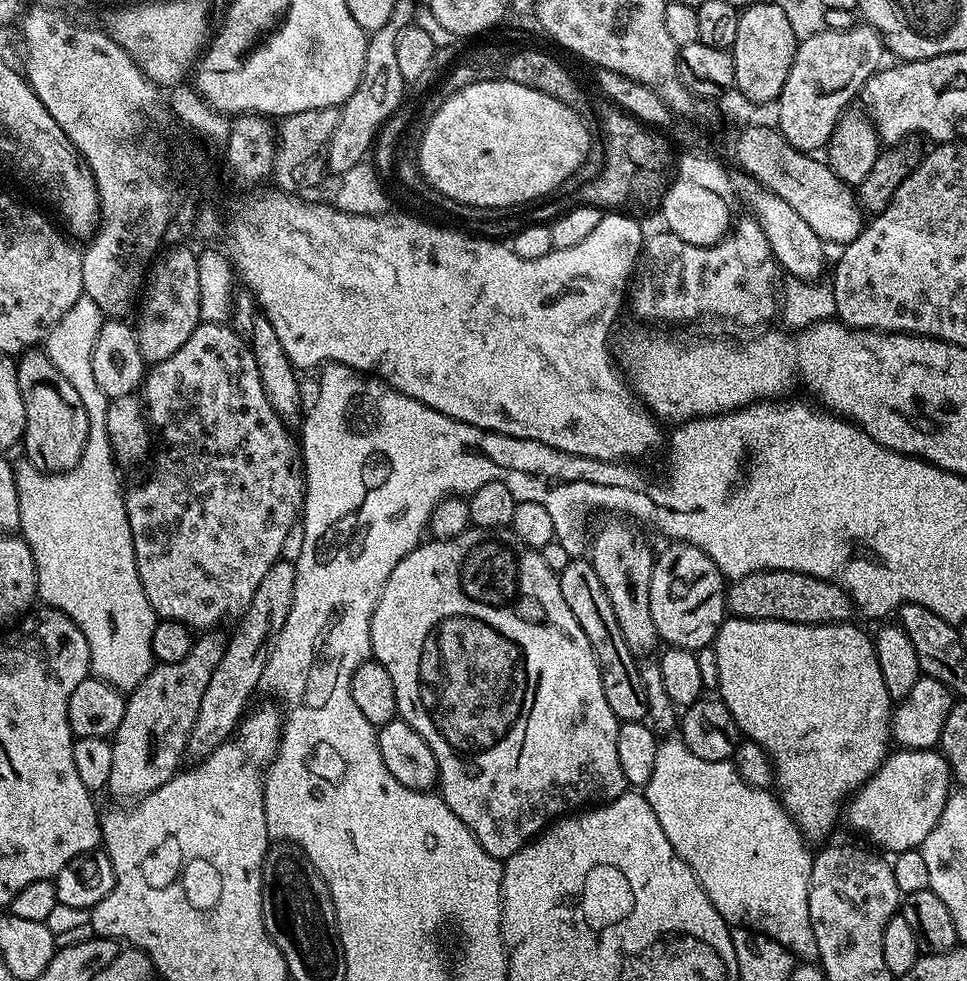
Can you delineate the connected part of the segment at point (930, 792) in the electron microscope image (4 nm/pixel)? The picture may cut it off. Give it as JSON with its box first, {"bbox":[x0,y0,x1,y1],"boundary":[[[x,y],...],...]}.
{"bbox":[846,748,951,853],"boundary":[[[900,748],[889,753],[875,774],[856,790],[847,803],[846,816],[848,812],[848,820],[854,829],[866,834],[878,844],[877,847],[890,850],[889,853],[905,852],[910,848],[917,849],[923,844],[926,835],[937,825],[938,818],[945,809],[951,786],[951,772],[943,753],[935,749]]]}

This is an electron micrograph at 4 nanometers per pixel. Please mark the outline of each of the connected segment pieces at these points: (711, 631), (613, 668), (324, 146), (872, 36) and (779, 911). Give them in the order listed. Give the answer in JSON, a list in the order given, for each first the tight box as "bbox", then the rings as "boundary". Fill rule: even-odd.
[{"bbox":[650,542,726,650],"boundary":[[[668,542],[664,549],[655,553],[652,562],[652,573],[650,574],[650,614],[654,614],[654,626],[658,630],[661,641],[665,645],[673,648],[690,648],[699,650],[707,648],[715,641],[716,631],[726,619],[726,578],[718,570],[718,566],[706,555],[701,548],[693,544],[685,544],[683,542]]]},{"bbox":[558,559,648,721],"boundary":[[[569,559],[566,570],[558,573],[562,598],[566,598],[566,606],[570,606],[570,614],[582,626],[586,638],[596,655],[602,678],[602,690],[606,694],[606,702],[610,710],[614,710],[617,720],[643,721],[648,715],[648,699],[646,686],[642,686],[640,664],[637,657],[626,646],[626,638],[622,638],[622,630],[618,630],[618,618],[614,618],[614,610],[610,610],[610,598],[606,598],[606,590],[602,590],[602,582],[598,582],[598,574],[594,574],[591,559]]]},{"bbox":[270,108,340,193],"boundary":[[[340,108],[302,110],[302,114],[283,117],[278,128],[276,156],[272,160],[270,180],[279,191],[291,193],[295,184],[316,184],[326,176],[328,143],[340,119]]]},{"bbox":[776,22,886,154],"boundary":[[[856,22],[850,28],[834,30],[833,28],[824,28],[819,30],[813,36],[808,36],[799,41],[794,54],[794,62],[790,66],[790,74],[786,74],[784,88],[780,91],[776,108],[776,120],[778,130],[800,152],[816,154],[827,145],[832,139],[832,131],[840,122],[840,117],[845,115],[848,103],[852,99],[861,95],[866,81],[868,81],[875,72],[879,72],[885,63],[886,49],[884,39],[880,37],[879,32],[866,23]]]},{"bbox":[642,738,816,957],"boundary":[[[672,738],[657,743],[654,772],[648,784],[643,785],[642,795],[650,802],[666,838],[670,838],[670,846],[690,866],[709,902],[728,925],[753,928],[771,936],[793,954],[805,952],[808,955],[805,957],[815,957],[816,943],[808,905],[814,852],[808,849],[809,841],[800,827],[769,789],[747,784],[736,772],[735,763],[706,762],[706,758],[698,758],[698,754],[691,752],[683,740],[668,739]]]}]

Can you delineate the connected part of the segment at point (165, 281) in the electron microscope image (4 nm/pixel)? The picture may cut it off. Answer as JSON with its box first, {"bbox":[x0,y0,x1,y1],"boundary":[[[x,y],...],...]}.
{"bbox":[136,246,201,364],"boundary":[[[172,246],[168,250],[163,249],[154,259],[146,276],[147,282],[142,290],[138,304],[138,322],[136,321],[137,336],[139,338],[139,350],[147,363],[153,364],[164,361],[174,354],[183,342],[201,323],[200,319],[200,288],[198,288],[198,264],[197,253],[186,246]]]}

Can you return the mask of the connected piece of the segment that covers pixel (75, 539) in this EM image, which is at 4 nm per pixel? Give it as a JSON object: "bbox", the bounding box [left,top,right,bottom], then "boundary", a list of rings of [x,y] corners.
{"bbox":[15,295,158,690],"boundary":[[[82,295],[78,298],[78,302],[74,302],[74,306],[70,306],[70,310],[66,310],[64,317],[48,332],[46,337],[46,351],[48,357],[50,358],[50,362],[54,362],[54,366],[62,374],[62,378],[75,390],[76,397],[80,399],[80,405],[86,410],[86,414],[88,415],[88,437],[86,438],[86,446],[82,450],[82,458],[74,467],[65,472],[39,472],[34,465],[27,462],[20,462],[20,464],[17,463],[15,465],[18,514],[20,515],[18,532],[19,535],[23,536],[24,541],[28,543],[30,550],[34,554],[37,597],[39,597],[47,607],[56,608],[62,614],[69,616],[78,626],[78,630],[82,630],[82,634],[86,634],[86,642],[90,646],[91,675],[96,676],[99,680],[110,682],[118,689],[131,690],[139,686],[142,682],[142,678],[146,678],[152,673],[154,667],[152,635],[156,629],[158,617],[155,610],[150,606],[150,602],[142,590],[142,582],[138,578],[138,566],[136,565],[134,546],[132,545],[132,531],[130,530],[130,522],[128,521],[126,506],[124,505],[124,492],[122,491],[122,487],[120,488],[120,476],[116,473],[118,457],[112,450],[112,439],[108,433],[108,405],[110,401],[106,394],[102,394],[102,390],[98,390],[98,386],[94,382],[94,369],[90,368],[90,358],[94,354],[94,341],[98,339],[98,330],[102,330],[105,319],[105,314],[98,306],[98,302],[94,302],[88,296]]]}

